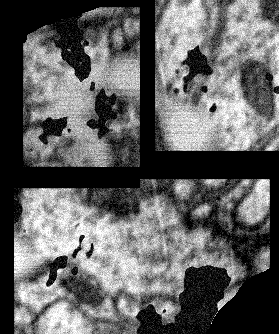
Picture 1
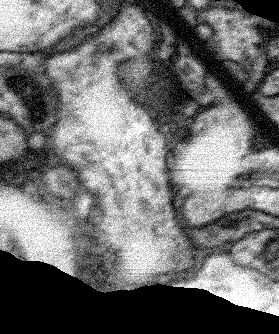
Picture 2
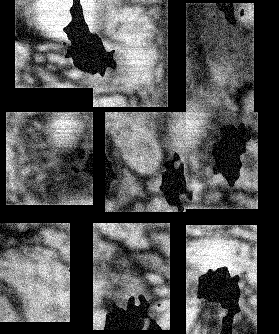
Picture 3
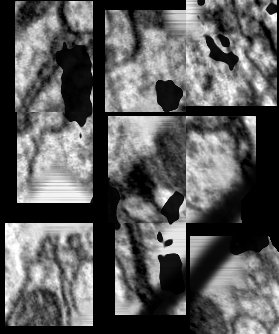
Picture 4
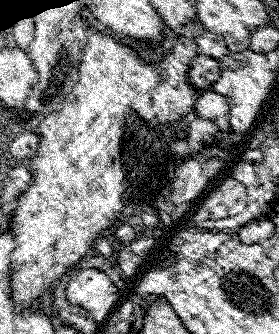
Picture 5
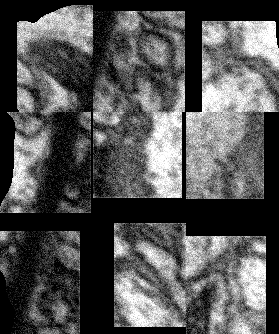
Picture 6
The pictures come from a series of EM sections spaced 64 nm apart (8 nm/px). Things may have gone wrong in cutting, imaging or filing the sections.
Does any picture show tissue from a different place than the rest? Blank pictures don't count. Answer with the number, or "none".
3

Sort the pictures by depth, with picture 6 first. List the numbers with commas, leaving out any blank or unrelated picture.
6, 2, 5, 1, 4

